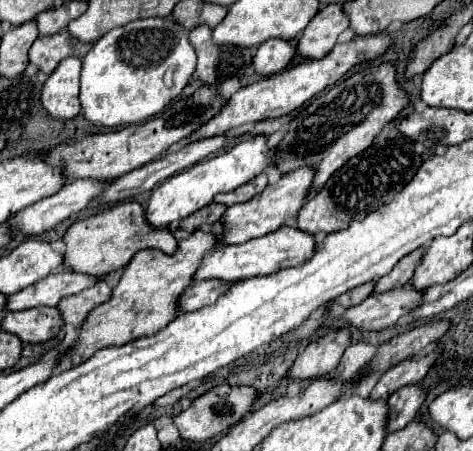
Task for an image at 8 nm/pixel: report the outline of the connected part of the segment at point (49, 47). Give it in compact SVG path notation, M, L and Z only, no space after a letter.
M61 30L53 36L37 38L29 50L29 62L49 76L61 60L71 56L83 58L89 48L89 44L79 44L79 40L73 40L65 30Z

